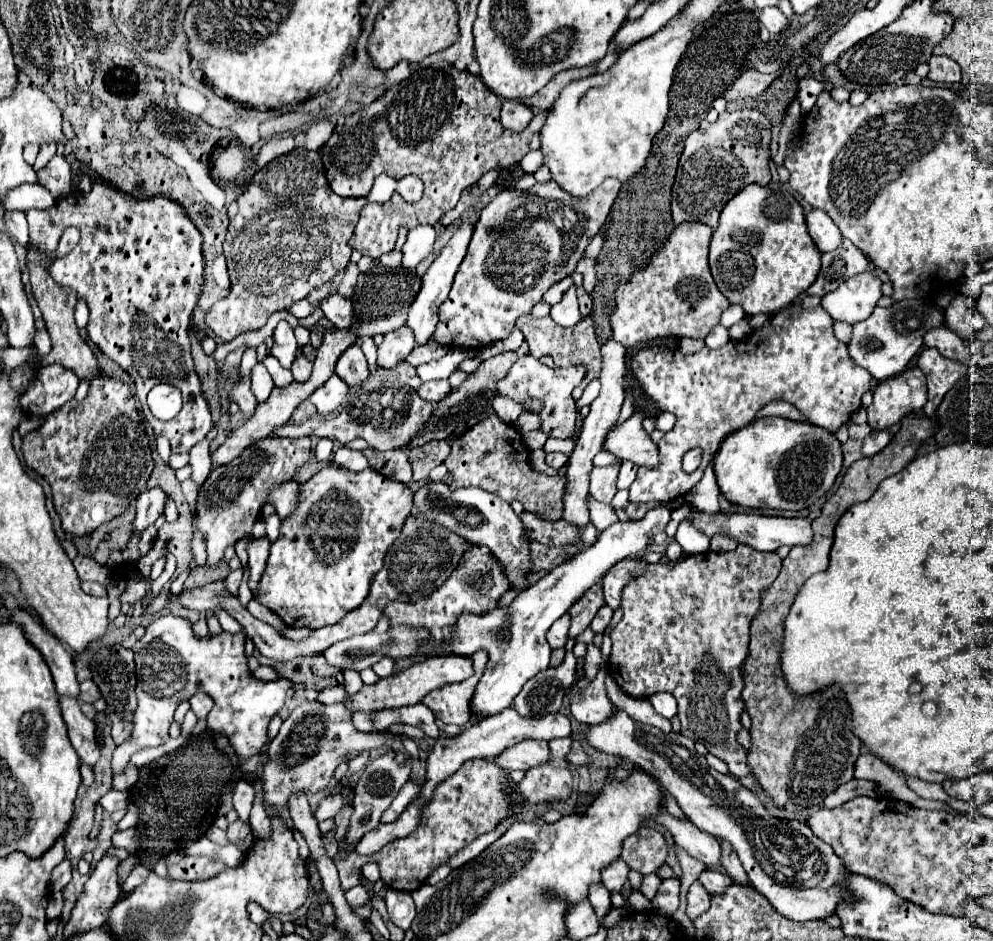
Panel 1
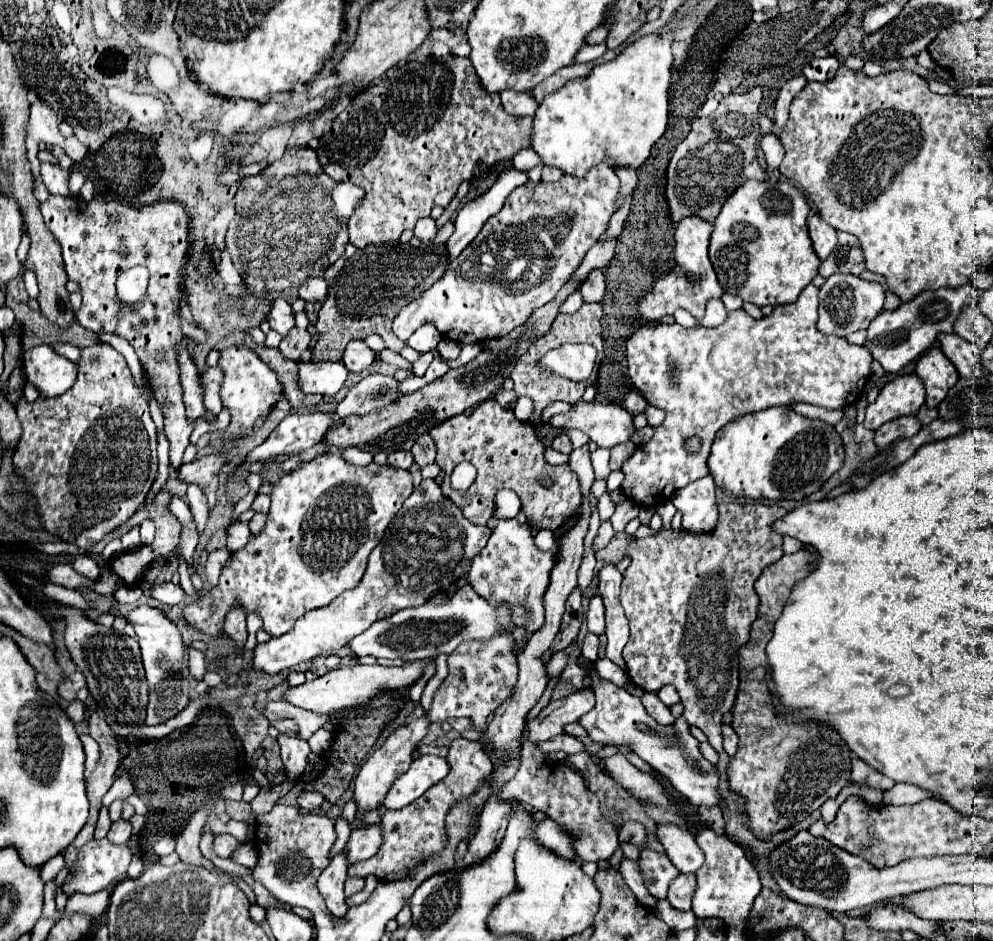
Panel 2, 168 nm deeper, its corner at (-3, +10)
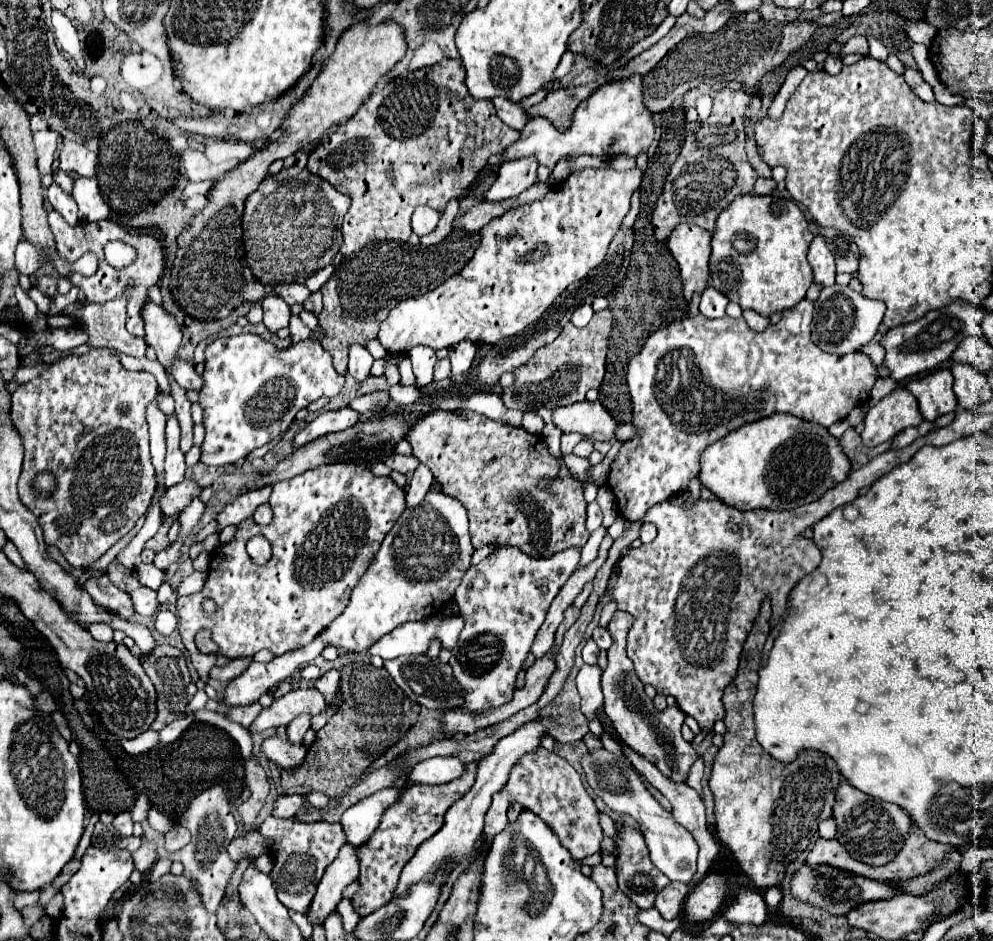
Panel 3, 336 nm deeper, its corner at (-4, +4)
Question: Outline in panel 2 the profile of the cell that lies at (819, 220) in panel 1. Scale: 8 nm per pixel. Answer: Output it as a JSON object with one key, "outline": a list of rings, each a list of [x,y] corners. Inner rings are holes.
{"outline":[[[811,215],[807,223],[809,223],[809,235],[811,235],[811,241],[813,241],[813,249],[819,255],[819,259],[825,261],[825,257],[829,257],[829,253],[837,245],[837,233],[819,215]]]}

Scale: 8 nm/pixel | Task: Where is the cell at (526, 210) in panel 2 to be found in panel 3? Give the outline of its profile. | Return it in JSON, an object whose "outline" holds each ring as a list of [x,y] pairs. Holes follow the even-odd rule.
{"outline":[[[588,167],[588,169],[582,169],[582,171],[572,173],[566,181],[554,185],[554,187],[550,189],[550,193],[548,193],[544,199],[532,201],[532,203],[526,203],[526,205],[520,205],[520,207],[516,207],[516,209],[506,211],[506,213],[500,215],[500,217],[494,217],[488,225],[484,225],[484,227],[480,229],[480,245],[478,245],[476,255],[472,257],[472,261],[468,261],[466,267],[464,267],[460,273],[452,275],[452,279],[448,279],[444,285],[436,287],[434,291],[428,291],[428,293],[424,293],[424,295],[420,295],[420,297],[414,297],[414,299],[400,301],[396,307],[392,307],[388,319],[380,325],[378,341],[380,341],[380,343],[386,347],[386,351],[390,351],[390,353],[396,353],[396,351],[398,351],[398,353],[408,353],[414,345],[428,345],[428,347],[434,347],[434,349],[452,347],[452,345],[456,345],[456,343],[460,343],[460,341],[490,343],[490,345],[492,345],[492,343],[498,343],[500,339],[504,339],[504,337],[512,337],[512,335],[524,331],[530,323],[534,323],[534,321],[556,301],[556,297],[558,297],[570,283],[584,279],[584,277],[604,259],[612,237],[614,237],[614,235],[618,233],[618,229],[620,229],[620,221],[624,219],[624,215],[626,215],[628,209],[630,209],[630,197],[632,197],[632,193],[634,193],[638,187],[640,187],[640,171],[638,171],[638,169],[620,173],[620,171],[614,171],[612,167],[606,167],[606,169],[592,169],[592,167]]]}

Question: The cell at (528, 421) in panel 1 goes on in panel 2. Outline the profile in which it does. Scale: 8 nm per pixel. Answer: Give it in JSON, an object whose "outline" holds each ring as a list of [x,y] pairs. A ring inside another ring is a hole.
{"outline":[[[575,403],[571,411],[555,415],[549,421],[553,427],[579,429],[591,437],[599,447],[615,447],[625,443],[635,433],[633,417],[621,407],[611,403]]]}

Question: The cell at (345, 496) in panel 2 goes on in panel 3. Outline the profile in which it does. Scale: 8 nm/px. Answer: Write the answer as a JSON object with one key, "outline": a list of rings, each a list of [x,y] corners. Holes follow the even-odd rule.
{"outline":[[[330,463],[304,471],[292,479],[274,483],[270,507],[274,513],[272,523],[266,526],[256,525],[252,517],[240,523],[234,541],[218,547],[212,555],[208,579],[202,591],[180,597],[176,601],[180,619],[178,629],[200,677],[206,677],[216,661],[214,653],[206,655],[196,647],[194,637],[200,629],[208,629],[212,633],[212,641],[220,649],[220,655],[226,655],[230,659],[252,657],[260,649],[282,655],[284,651],[308,645],[324,627],[328,627],[328,623],[332,623],[332,619],[336,619],[336,615],[340,615],[340,611],[344,611],[348,595],[368,569],[368,563],[380,549],[384,535],[392,529],[396,519],[406,509],[406,493],[390,477],[376,477],[366,467],[354,463]],[[254,535],[266,537],[272,545],[272,557],[264,565],[256,565],[246,553],[246,541]],[[204,597],[212,597],[216,601],[218,609],[214,617],[204,615]]]}

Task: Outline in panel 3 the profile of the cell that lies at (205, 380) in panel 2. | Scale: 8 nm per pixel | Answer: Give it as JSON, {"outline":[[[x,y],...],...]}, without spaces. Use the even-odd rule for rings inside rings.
{"outline":[[[176,359],[176,367],[172,369],[172,375],[176,379],[176,383],[180,383],[186,389],[194,389],[194,391],[202,391],[204,387],[204,379],[202,375],[194,369],[192,363],[184,361],[184,359]]]}

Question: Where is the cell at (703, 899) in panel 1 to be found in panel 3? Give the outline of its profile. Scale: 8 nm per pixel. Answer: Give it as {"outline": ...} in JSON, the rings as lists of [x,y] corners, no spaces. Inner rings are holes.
{"outline":[[[668,883],[656,897],[656,903],[654,907],[660,911],[660,915],[664,919],[676,919],[682,915],[684,911],[684,903],[686,903],[686,897],[690,893],[690,887],[684,885],[684,883]]]}

